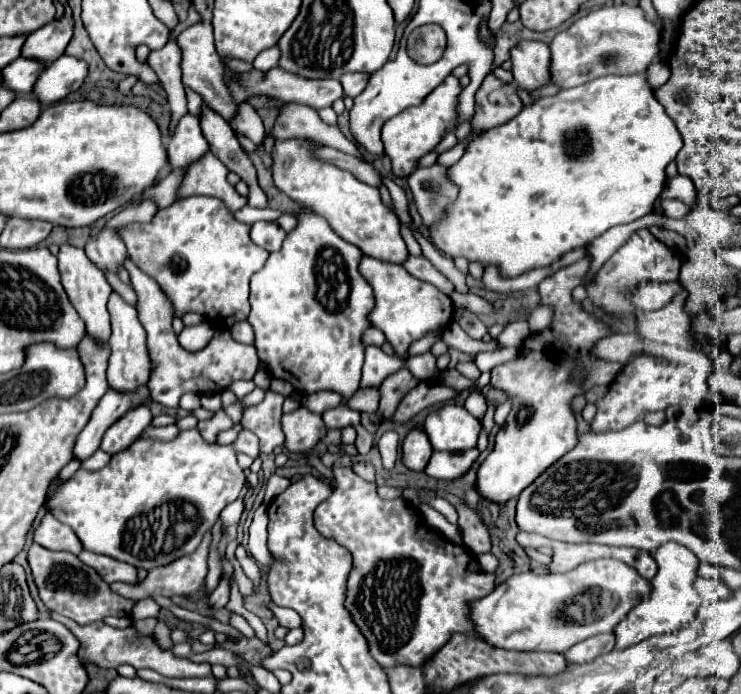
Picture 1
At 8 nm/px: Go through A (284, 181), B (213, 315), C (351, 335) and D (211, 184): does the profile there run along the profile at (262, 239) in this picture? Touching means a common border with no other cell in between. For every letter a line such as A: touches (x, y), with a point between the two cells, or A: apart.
A: apart
B: touches (255, 242)
C: touches (281, 245)
D: apart

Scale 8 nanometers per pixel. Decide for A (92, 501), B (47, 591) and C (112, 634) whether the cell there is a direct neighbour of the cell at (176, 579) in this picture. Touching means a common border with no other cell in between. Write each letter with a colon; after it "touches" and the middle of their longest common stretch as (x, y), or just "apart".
A: touches (182, 555)
B: touches (121, 594)
C: apart

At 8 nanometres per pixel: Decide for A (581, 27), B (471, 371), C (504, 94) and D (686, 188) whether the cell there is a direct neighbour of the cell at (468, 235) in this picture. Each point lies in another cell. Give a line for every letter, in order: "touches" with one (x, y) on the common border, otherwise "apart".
A: touches (601, 76)
B: apart
C: touches (502, 123)
D: touches (663, 187)

